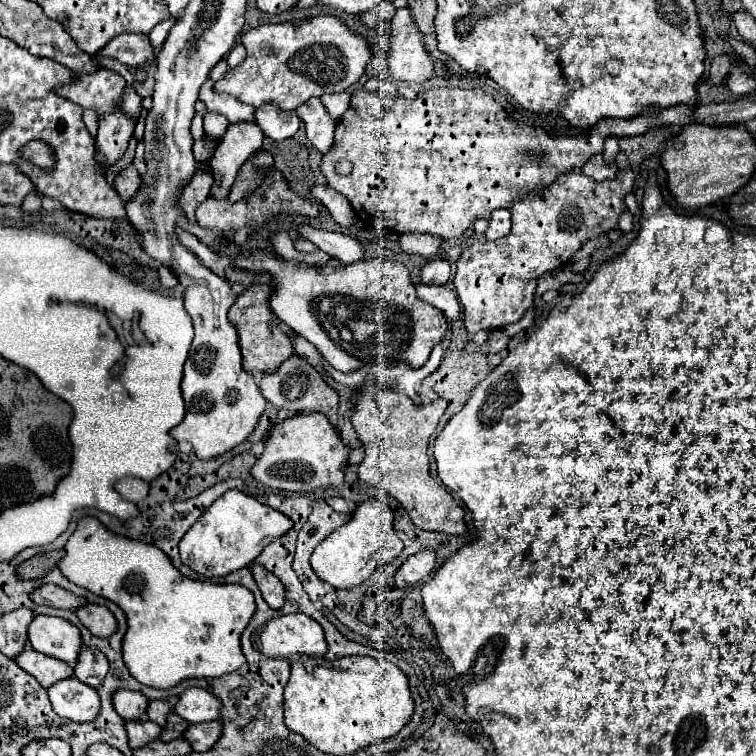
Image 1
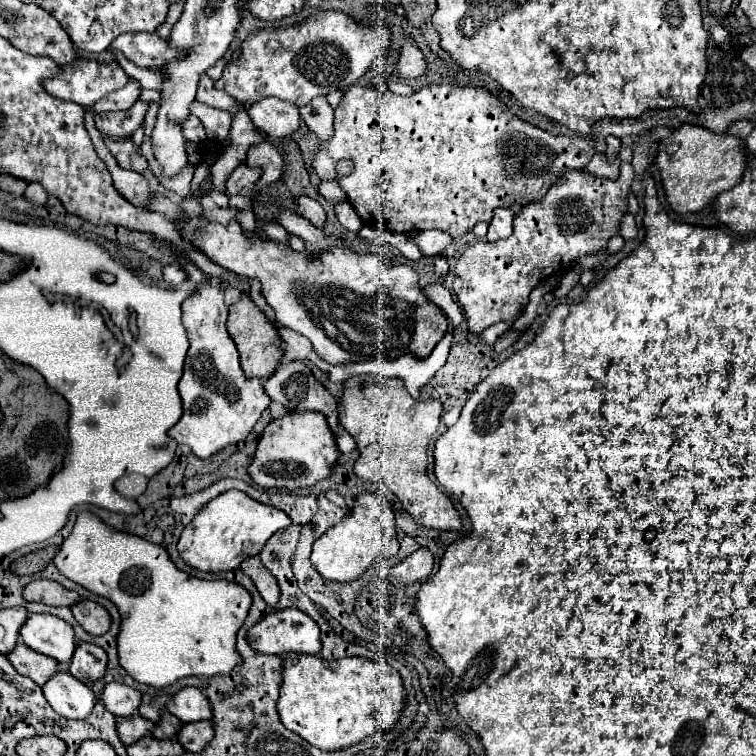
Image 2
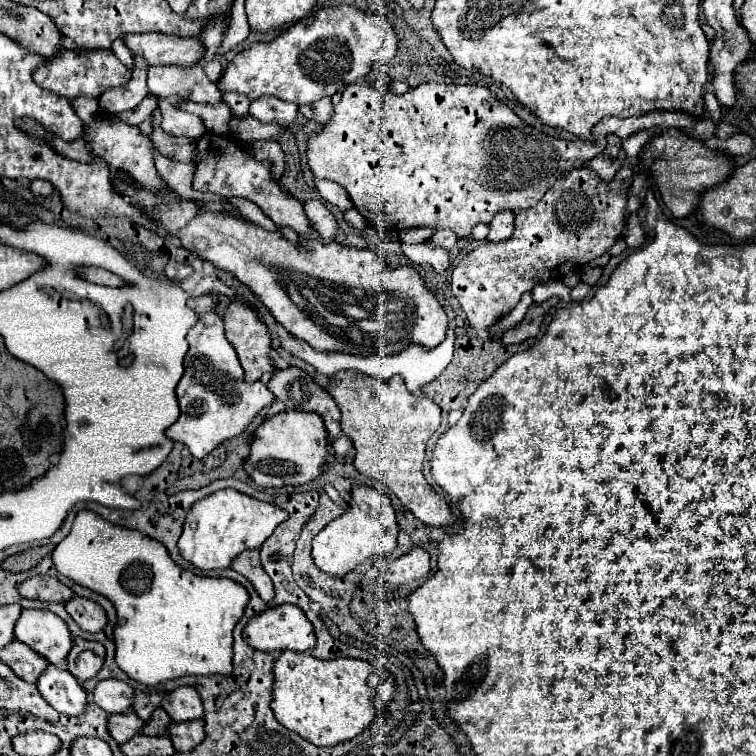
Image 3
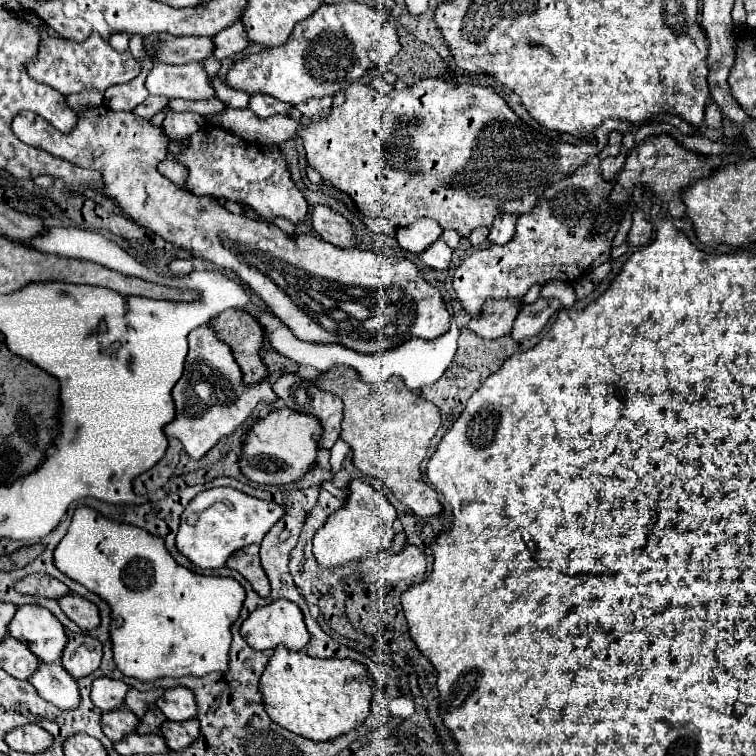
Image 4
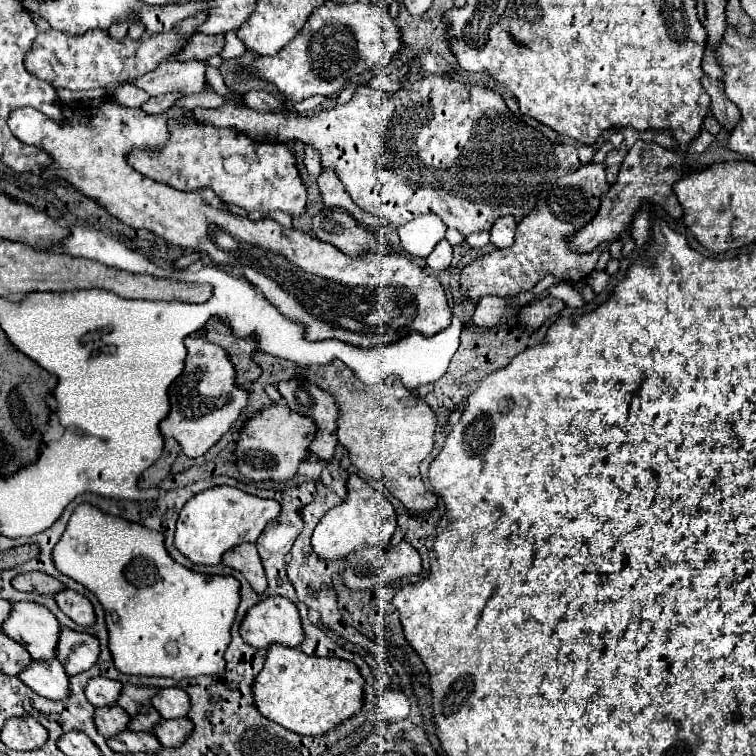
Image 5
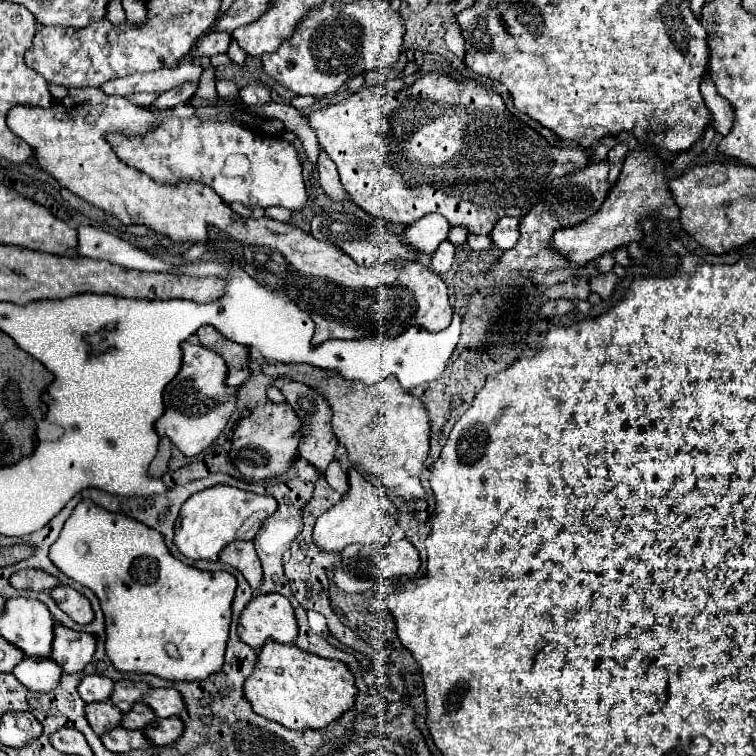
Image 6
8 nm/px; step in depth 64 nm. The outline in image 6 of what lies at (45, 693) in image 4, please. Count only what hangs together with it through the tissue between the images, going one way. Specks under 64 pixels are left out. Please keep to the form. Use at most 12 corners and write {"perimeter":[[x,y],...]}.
{"perimeter":[[24,656],[12,674],[34,692],[58,686],[52,658]]}

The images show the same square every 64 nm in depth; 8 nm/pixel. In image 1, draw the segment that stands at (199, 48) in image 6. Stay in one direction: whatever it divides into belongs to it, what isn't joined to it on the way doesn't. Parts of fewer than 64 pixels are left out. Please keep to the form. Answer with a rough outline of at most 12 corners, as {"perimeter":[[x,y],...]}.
{"perimeter":[[146,34],[112,38],[100,56],[112,56],[128,68],[156,64]]}

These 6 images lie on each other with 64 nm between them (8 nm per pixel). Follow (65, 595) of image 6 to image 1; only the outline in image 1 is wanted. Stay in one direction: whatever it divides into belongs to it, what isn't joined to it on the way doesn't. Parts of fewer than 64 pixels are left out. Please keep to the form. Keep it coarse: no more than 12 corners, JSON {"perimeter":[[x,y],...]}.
{"perimeter":[[84,604],[78,620],[100,638],[114,634],[116,618],[106,606]]}

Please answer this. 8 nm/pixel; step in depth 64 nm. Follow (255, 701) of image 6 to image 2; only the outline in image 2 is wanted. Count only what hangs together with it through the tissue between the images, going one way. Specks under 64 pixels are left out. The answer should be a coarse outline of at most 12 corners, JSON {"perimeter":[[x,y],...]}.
{"perimeter":[[288,654],[280,722],[320,750],[392,728],[400,674]]}

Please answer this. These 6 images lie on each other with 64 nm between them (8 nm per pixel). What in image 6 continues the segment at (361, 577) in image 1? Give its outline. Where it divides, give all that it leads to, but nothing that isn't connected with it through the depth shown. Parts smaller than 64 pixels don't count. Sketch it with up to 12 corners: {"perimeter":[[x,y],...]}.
{"perimeter":[[348,470],[350,488],[318,516],[326,552],[386,544],[396,506],[384,488]]}

